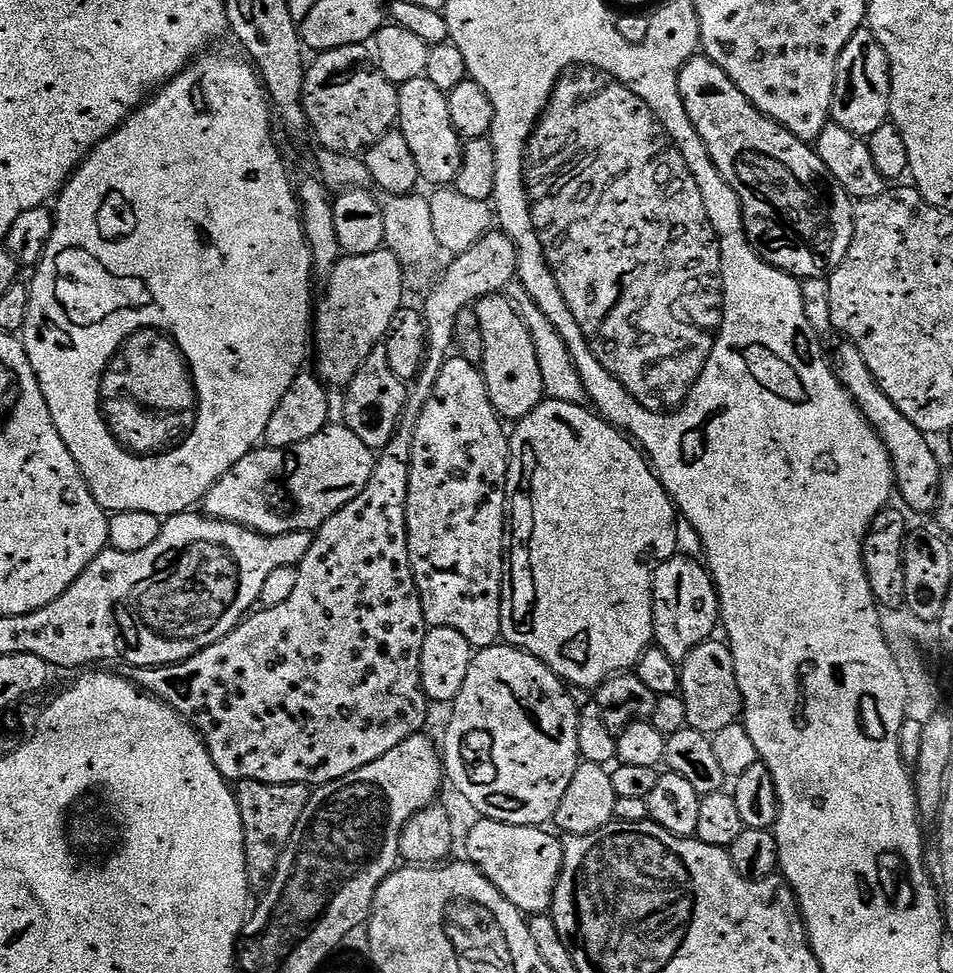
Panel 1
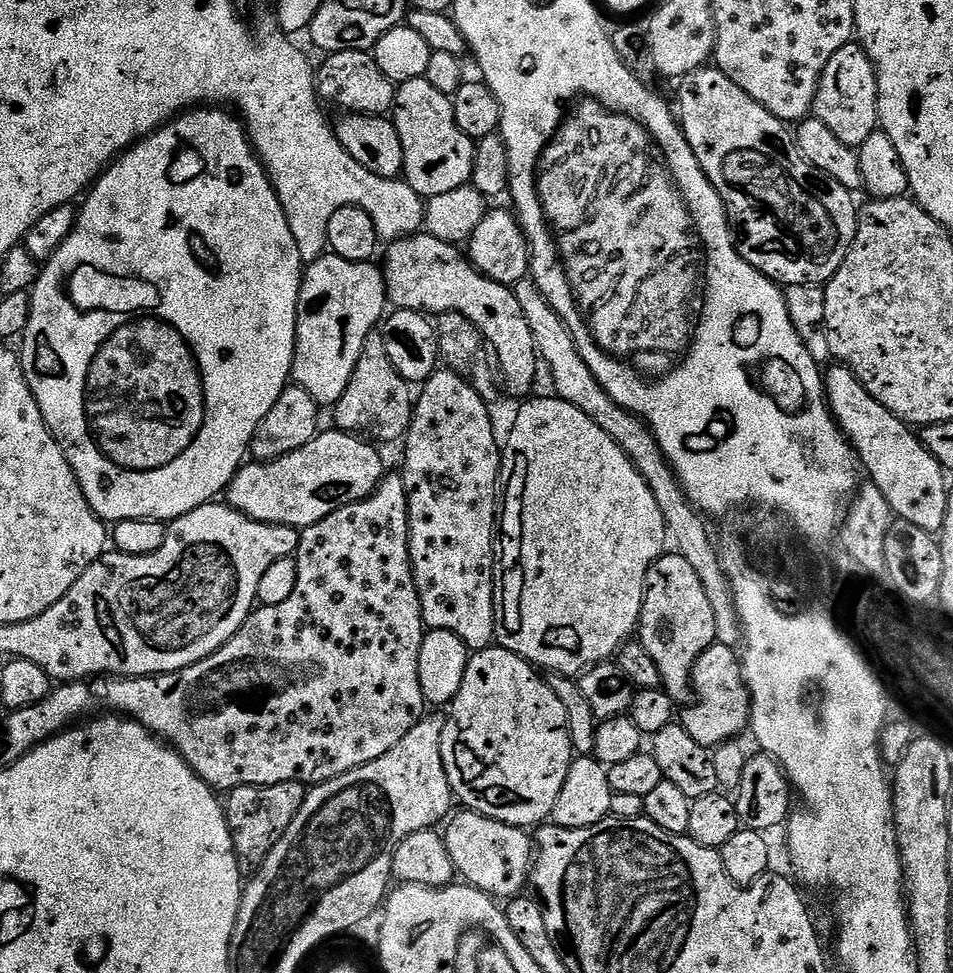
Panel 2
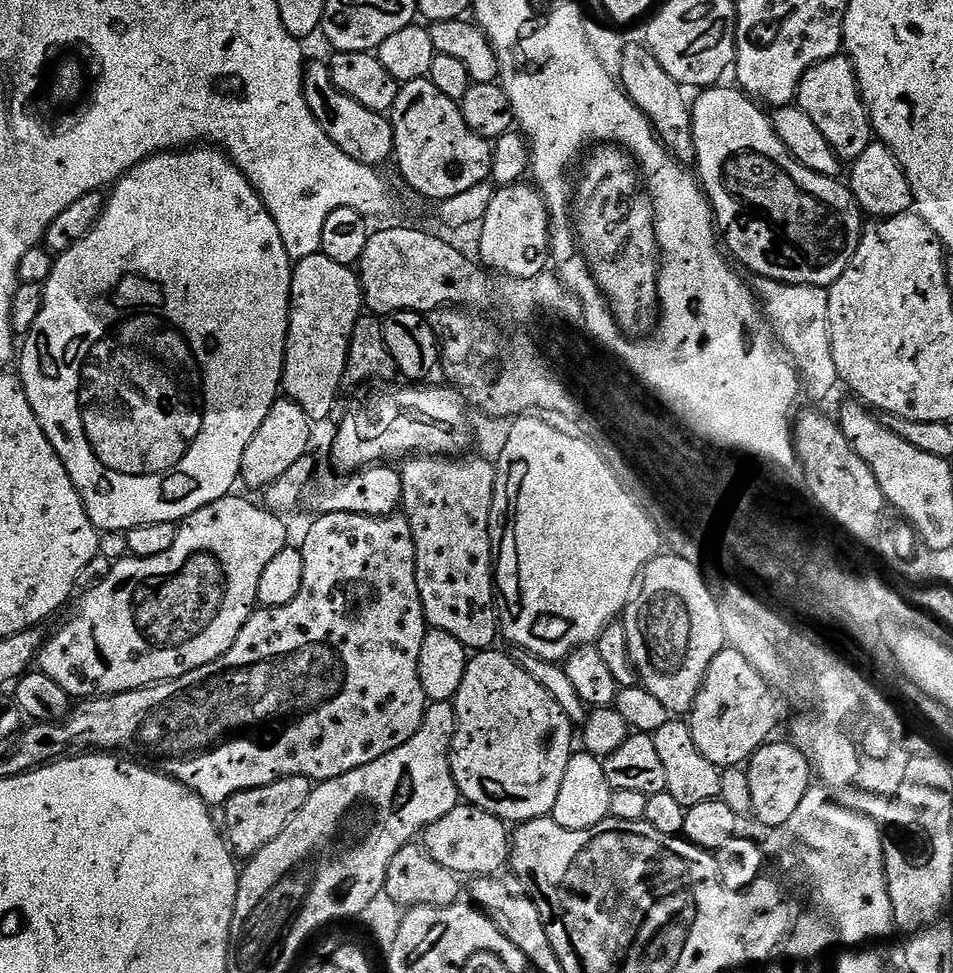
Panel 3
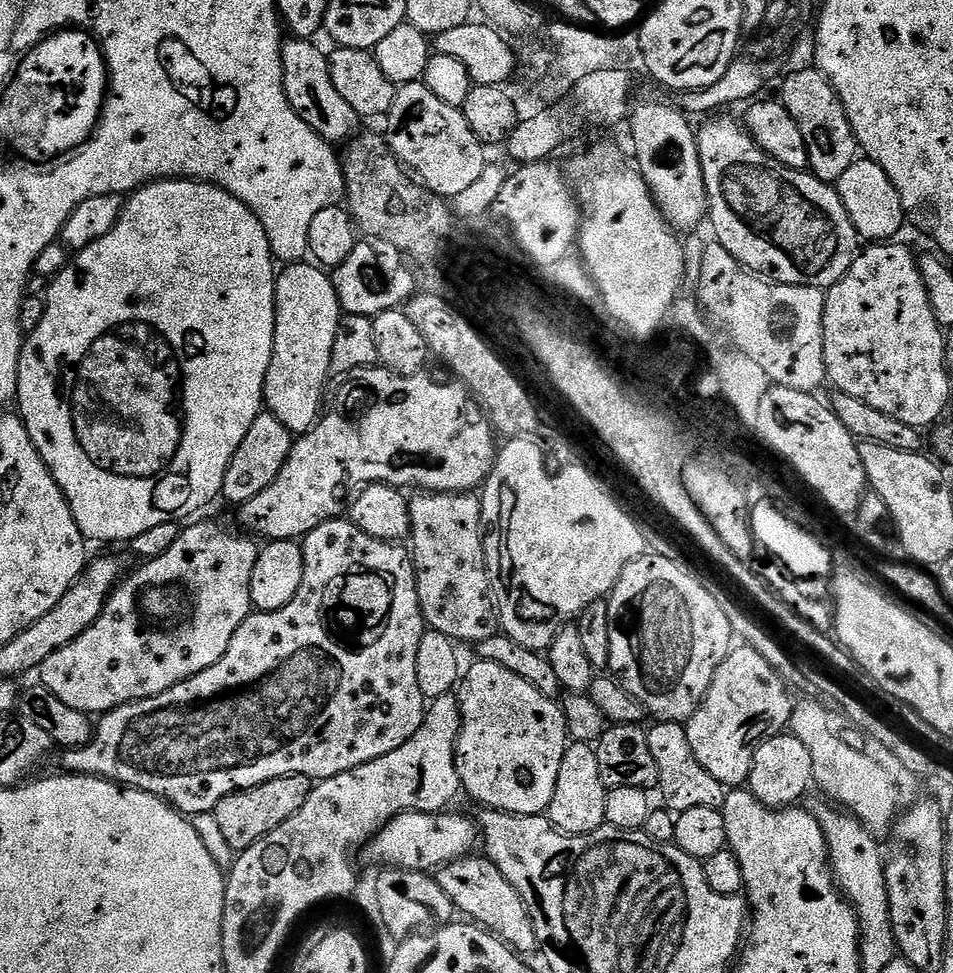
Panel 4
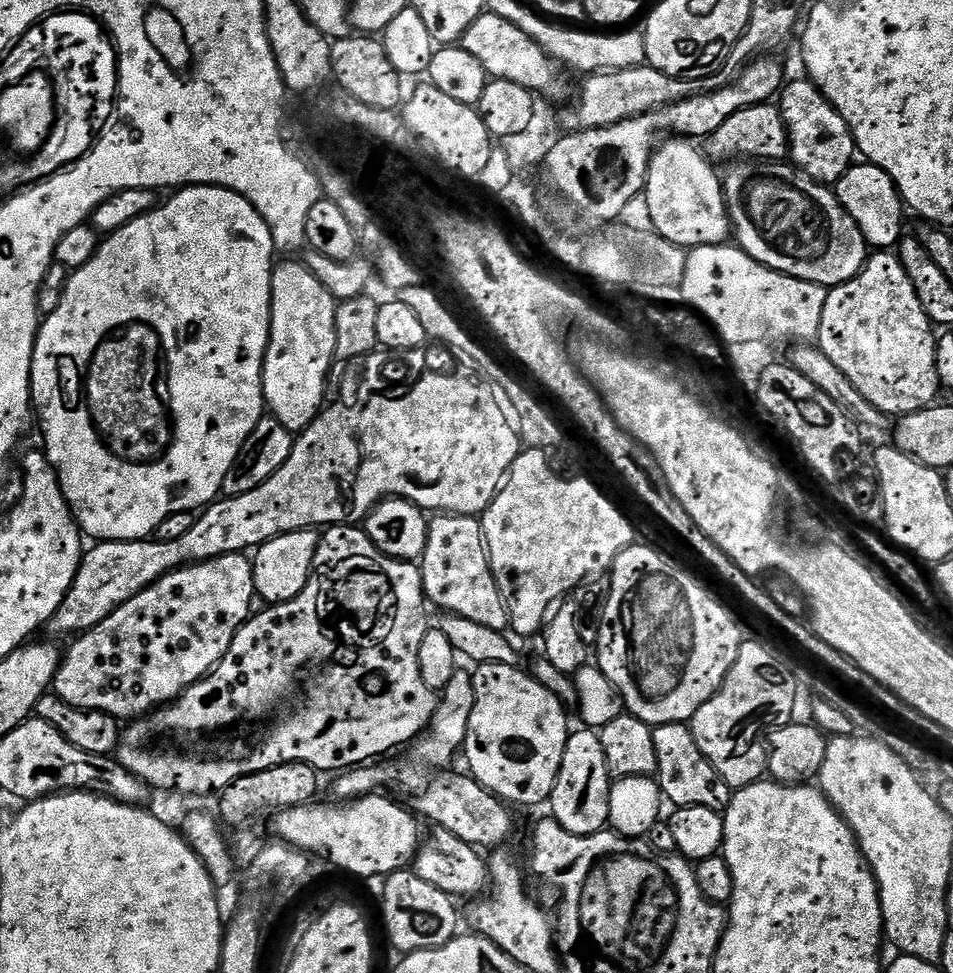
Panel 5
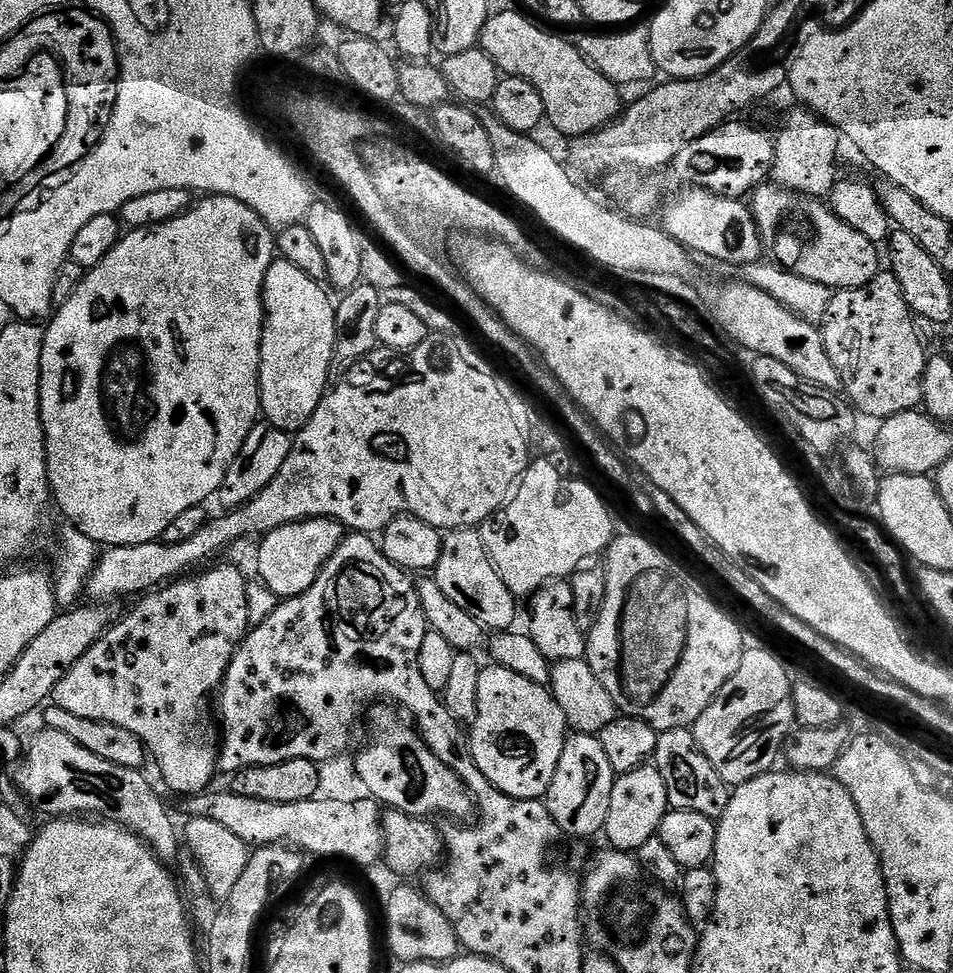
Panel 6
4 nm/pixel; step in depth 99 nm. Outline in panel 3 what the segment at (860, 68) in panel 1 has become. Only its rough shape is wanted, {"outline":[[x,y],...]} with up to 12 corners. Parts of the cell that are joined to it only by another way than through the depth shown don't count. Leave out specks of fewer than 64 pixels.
{"outline":[[847,55],[802,74],[795,107],[842,162],[874,142]]}

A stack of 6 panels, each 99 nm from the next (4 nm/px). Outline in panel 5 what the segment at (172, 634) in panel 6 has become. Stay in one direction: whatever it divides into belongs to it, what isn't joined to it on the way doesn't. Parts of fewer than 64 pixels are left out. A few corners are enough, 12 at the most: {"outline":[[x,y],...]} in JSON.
{"outline":[[247,555],[201,560],[63,653],[55,695],[131,722],[230,650]]}

